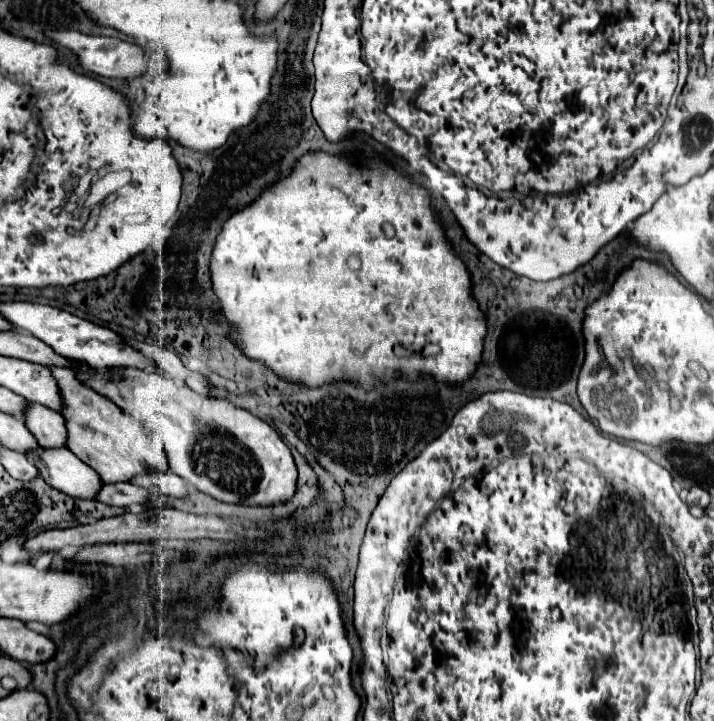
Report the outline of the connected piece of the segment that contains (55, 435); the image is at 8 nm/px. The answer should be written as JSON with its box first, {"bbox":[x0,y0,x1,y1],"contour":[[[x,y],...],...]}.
{"bbox":[25,404,65,448],"contour":[[[31,404],[25,412],[25,424],[43,448],[65,448],[65,418],[41,404]]]}

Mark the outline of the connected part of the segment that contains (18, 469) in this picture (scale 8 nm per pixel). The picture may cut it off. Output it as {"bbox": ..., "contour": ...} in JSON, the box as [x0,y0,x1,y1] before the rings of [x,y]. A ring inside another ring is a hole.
{"bbox":[1,450,39,482],"contour":[[[13,450],[1,452],[1,464],[15,480],[21,480],[21,482],[29,482],[29,480],[39,476],[39,470],[35,468],[35,464],[29,462],[23,454],[13,452]]]}

